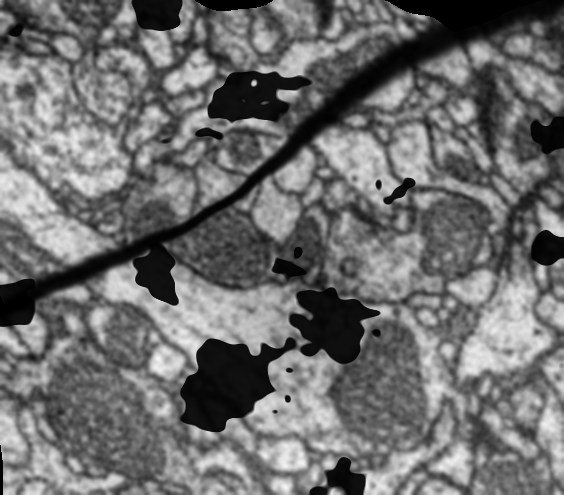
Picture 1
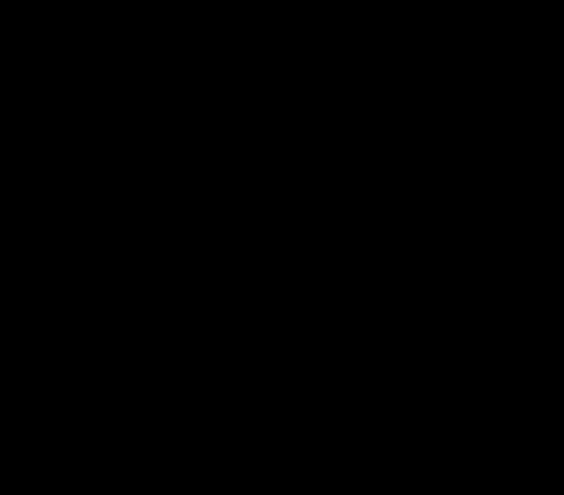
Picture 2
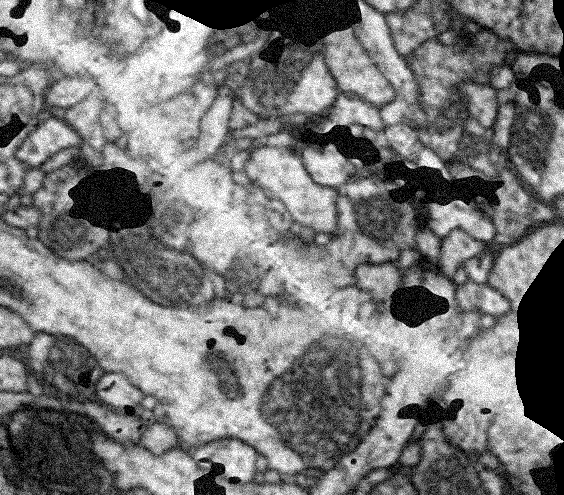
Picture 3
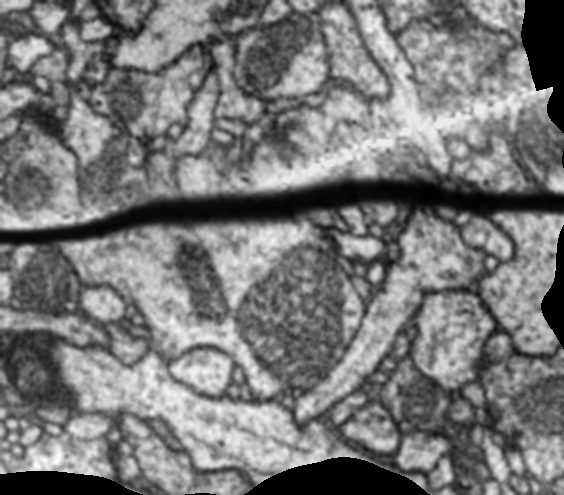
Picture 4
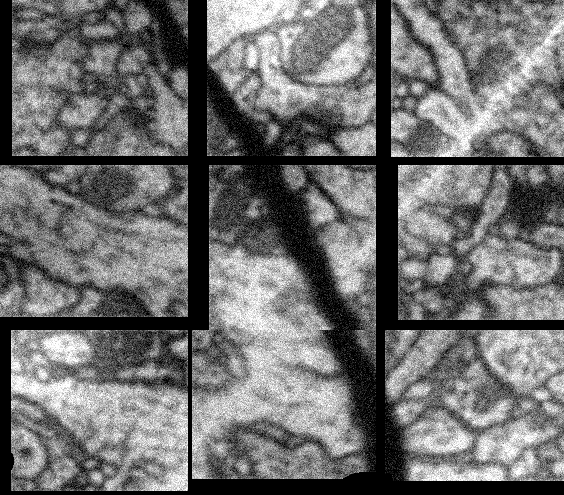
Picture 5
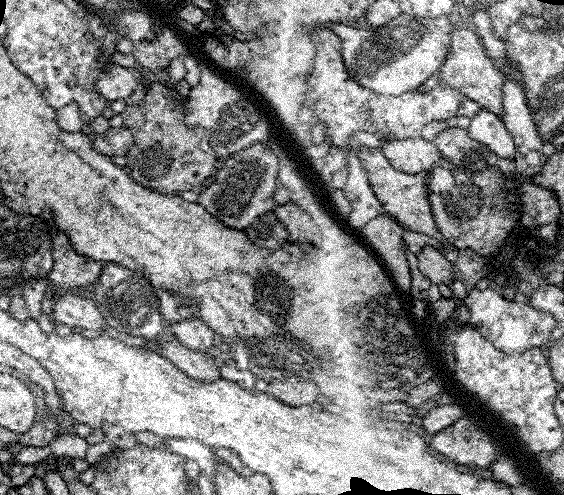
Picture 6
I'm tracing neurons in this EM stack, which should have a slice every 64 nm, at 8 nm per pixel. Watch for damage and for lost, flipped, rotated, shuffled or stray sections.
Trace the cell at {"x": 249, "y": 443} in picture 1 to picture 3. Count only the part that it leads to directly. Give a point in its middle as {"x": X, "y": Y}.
{"x": 158, "y": 438}

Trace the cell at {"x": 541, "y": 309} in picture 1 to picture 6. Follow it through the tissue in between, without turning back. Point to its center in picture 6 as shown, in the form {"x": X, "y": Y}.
{"x": 548, "y": 298}

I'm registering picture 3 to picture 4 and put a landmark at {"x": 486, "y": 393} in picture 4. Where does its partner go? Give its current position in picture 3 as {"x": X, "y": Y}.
{"x": 510, "y": 466}

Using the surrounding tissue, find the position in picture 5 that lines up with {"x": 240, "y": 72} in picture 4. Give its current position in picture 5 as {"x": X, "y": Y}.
{"x": 283, "y": 65}

